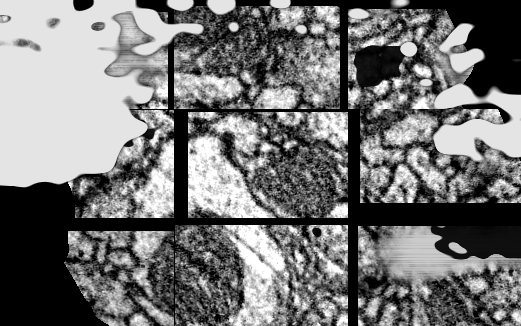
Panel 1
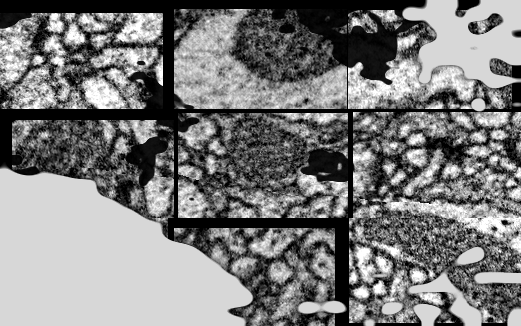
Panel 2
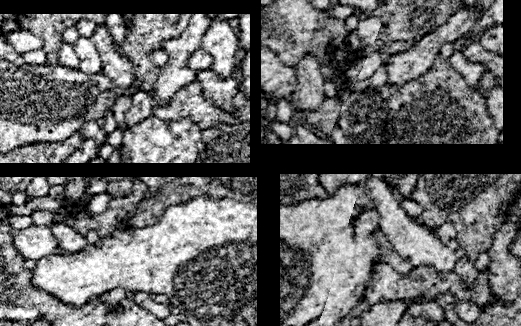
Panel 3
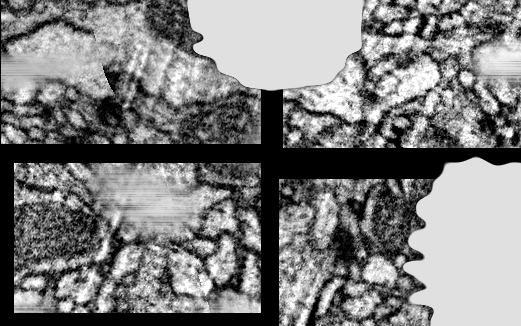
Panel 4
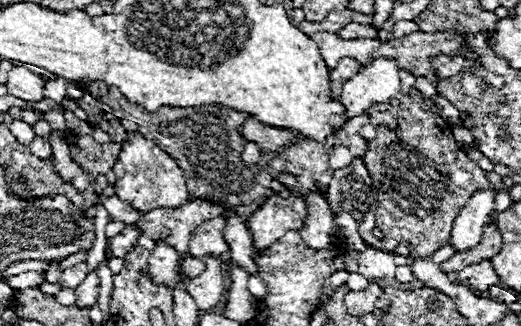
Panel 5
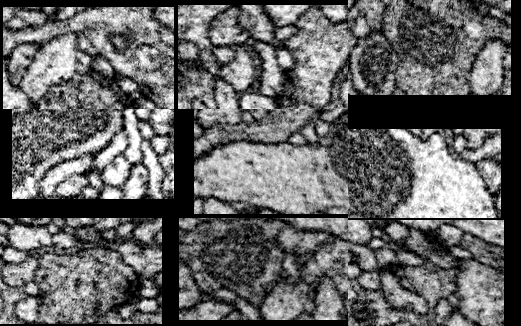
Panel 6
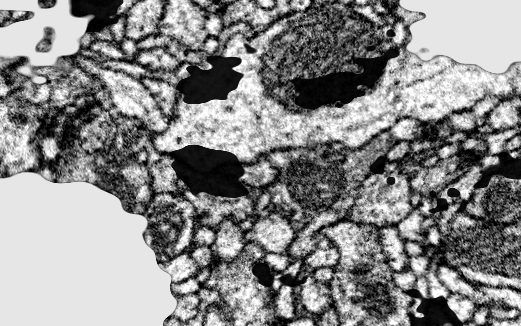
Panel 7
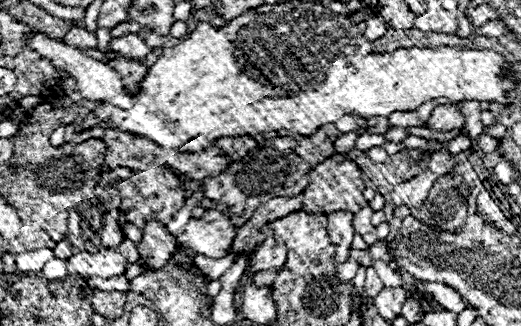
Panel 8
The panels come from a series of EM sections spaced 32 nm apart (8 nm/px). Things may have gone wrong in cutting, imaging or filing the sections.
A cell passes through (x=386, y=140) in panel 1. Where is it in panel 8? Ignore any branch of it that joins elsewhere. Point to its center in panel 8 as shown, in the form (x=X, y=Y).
(x=257, y=305)

